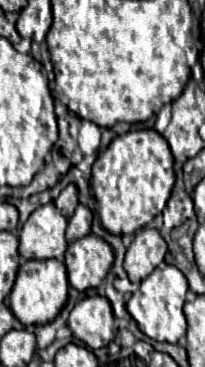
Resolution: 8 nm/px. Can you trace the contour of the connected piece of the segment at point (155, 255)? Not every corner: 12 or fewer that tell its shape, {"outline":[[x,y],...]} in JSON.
{"outline":[[156,228],[136,232],[124,270],[140,284],[166,254]]}

